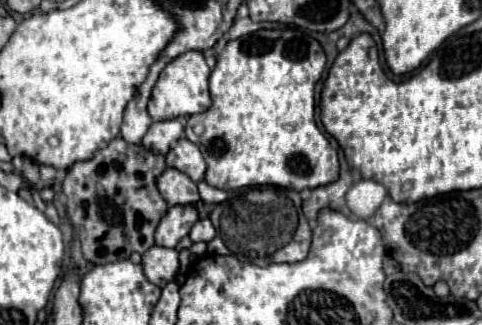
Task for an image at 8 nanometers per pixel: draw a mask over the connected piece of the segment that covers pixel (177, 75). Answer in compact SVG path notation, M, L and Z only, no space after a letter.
M190 50L176 56L160 72L158 82L152 88L152 96L148 102L148 114L152 116L152 120L158 122L158 120L168 120L168 118L178 118L178 116L192 116L192 114L208 110L208 106L212 104L210 92L208 92L208 76L210 76L210 68L202 52Z

